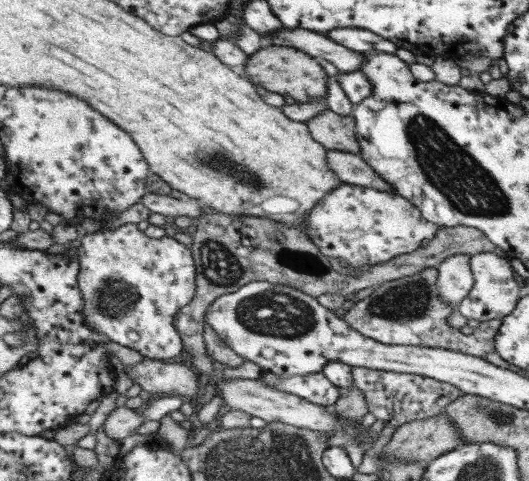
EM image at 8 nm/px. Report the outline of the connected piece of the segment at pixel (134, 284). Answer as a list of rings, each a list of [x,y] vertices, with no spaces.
[[[128,223],[114,230],[98,230],[97,232],[86,234],[86,236],[83,236],[80,240],[81,245],[76,250],[76,258],[80,263],[78,286],[83,297],[83,308],[81,312],[84,317],[87,317],[87,325],[91,325],[95,331],[103,333],[110,341],[115,341],[117,344],[140,352],[144,358],[163,362],[178,360],[184,350],[184,344],[178,330],[174,327],[173,321],[175,320],[175,315],[178,313],[178,310],[192,301],[197,290],[196,265],[191,249],[167,235],[159,239],[150,238],[146,236],[143,231],[138,229],[137,224],[135,223]]]

